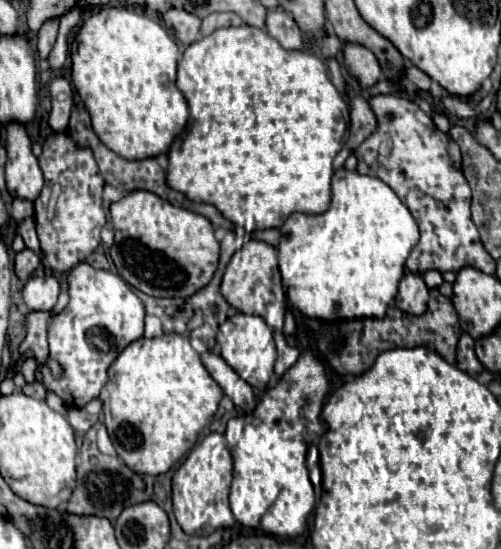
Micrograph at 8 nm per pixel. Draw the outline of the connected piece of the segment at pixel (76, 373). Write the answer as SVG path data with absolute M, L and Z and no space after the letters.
M78 263L68 273L70 301L68 305L52 317L48 325L48 357L56 359L64 367L64 377L54 379L48 365L40 363L40 381L26 383L20 391L24 395L46 399L48 393L56 393L66 407L84 407L100 395L100 389L108 381L108 367L120 355L120 351L132 341L140 339L144 333L144 305L124 283L122 277L90 267L88 263Z

